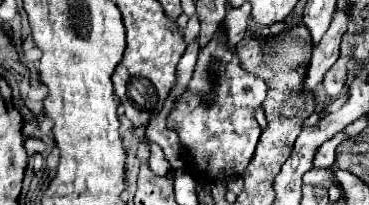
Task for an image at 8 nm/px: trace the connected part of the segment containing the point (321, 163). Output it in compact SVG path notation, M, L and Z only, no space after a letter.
M337 132L327 144L323 144L319 148L319 152L315 154L315 168L329 168L335 162L335 148L339 142L347 140L349 136L345 132Z

